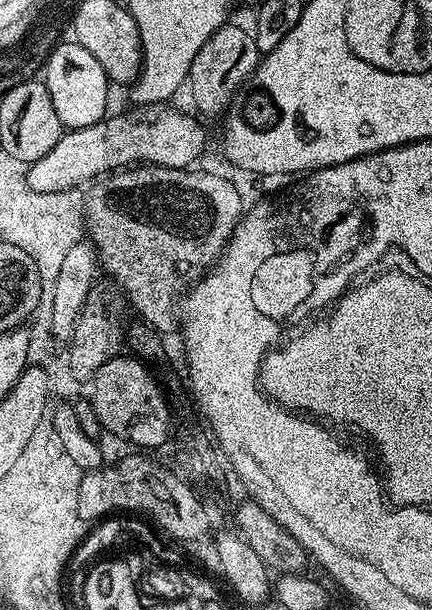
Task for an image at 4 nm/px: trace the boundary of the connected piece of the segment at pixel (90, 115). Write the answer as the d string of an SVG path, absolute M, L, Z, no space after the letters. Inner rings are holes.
M68 42L56 43L50 49L45 65L45 83L49 90L49 98L53 98L53 110L57 110L57 118L61 118L64 129L93 126L108 115L107 87L109 81L105 70L97 63L97 58L85 50L85 46Z

